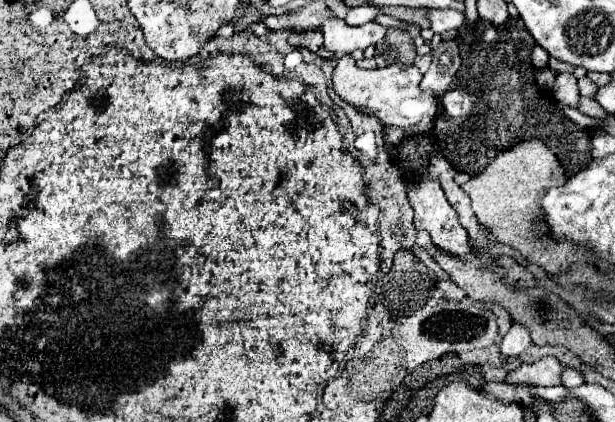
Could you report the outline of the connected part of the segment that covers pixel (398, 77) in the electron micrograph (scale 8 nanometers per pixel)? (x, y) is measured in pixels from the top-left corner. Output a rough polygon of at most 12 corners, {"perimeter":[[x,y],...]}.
{"perimeter":[[342,56],[334,92],[384,126],[434,118],[416,66],[360,70]]}

